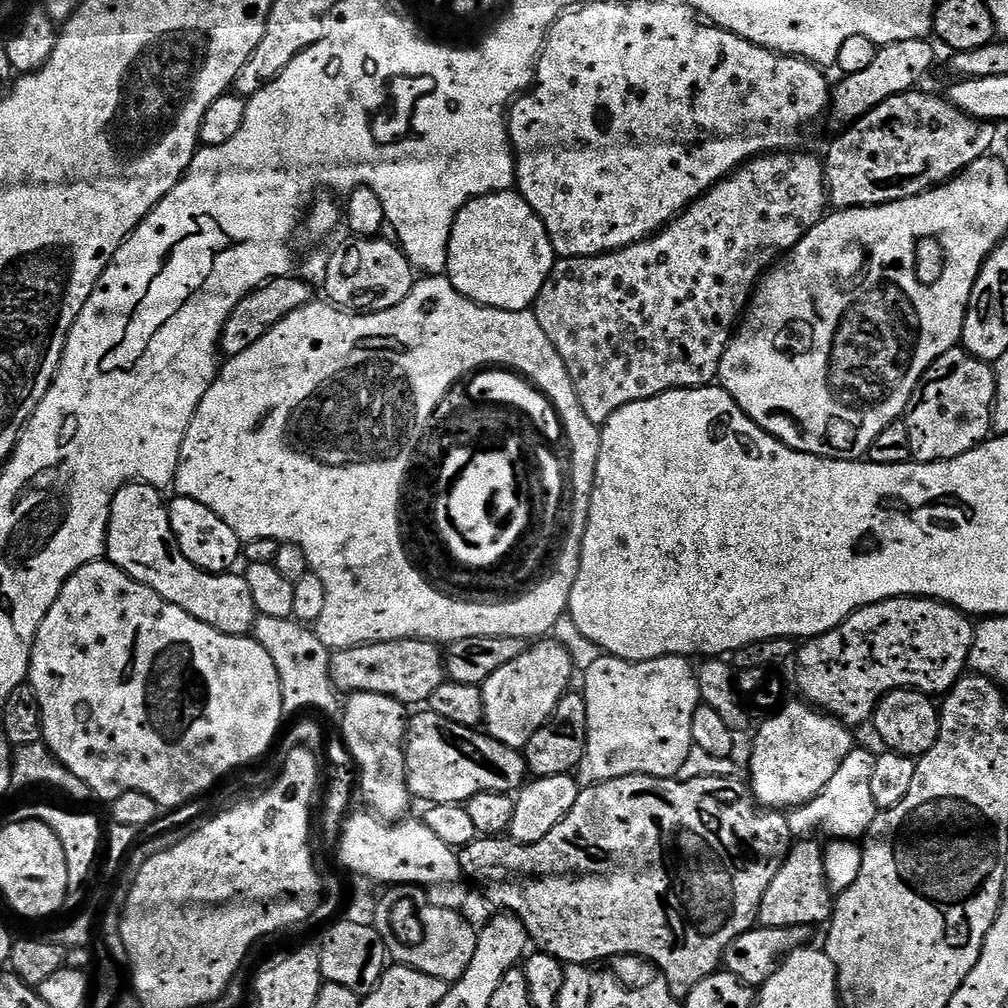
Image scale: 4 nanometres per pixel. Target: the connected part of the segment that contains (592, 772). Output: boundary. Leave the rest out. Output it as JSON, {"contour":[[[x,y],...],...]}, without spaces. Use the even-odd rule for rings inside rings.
{"contour":[[[600,654],[597,657],[597,660],[584,672],[582,695],[586,702],[586,726],[588,727],[588,733],[586,734],[586,750],[578,769],[579,783],[584,786],[601,784],[607,780],[622,778],[623,776],[679,777],[681,775],[680,771],[684,768],[684,763],[688,760],[688,755],[694,752],[692,723],[694,722],[694,714],[702,703],[700,691],[698,690],[698,682],[696,681],[697,669],[694,667],[693,661],[686,656],[659,656],[646,662],[630,662],[629,660],[623,660],[617,656],[609,656],[607,654]]]}

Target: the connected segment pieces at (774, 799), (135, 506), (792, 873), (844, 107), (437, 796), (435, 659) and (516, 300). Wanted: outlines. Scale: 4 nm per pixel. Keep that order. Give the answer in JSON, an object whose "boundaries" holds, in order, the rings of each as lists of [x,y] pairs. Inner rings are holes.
{"boundaries":[[[[789,699],[783,707],[769,715],[773,715],[769,720],[761,722],[760,729],[757,730],[756,737],[752,740],[752,757],[748,760],[749,777],[747,776],[747,779],[750,781],[752,794],[756,797],[756,803],[773,810],[791,810],[810,802],[824,789],[826,782],[834,778],[834,770],[842,766],[846,754],[854,751],[853,729],[849,725],[820,711],[819,708],[812,707],[803,699],[795,699],[792,701]]],[[[139,482],[125,483],[116,491],[108,519],[107,559],[166,602],[198,618],[198,622],[227,636],[248,636],[255,629],[258,615],[250,586],[246,586],[243,575],[207,572],[194,566],[174,538],[168,504],[160,496],[161,489]]],[[[800,838],[791,845],[789,854],[784,860],[784,865],[774,874],[774,882],[762,894],[758,924],[761,928],[807,928],[812,924],[827,925],[832,918],[832,905],[834,893],[828,886],[828,878],[824,874],[824,848],[815,844],[815,839]]],[[[910,38],[906,42],[890,42],[877,47],[874,62],[870,62],[867,70],[859,74],[850,74],[835,81],[830,92],[830,116],[840,123],[840,126],[851,126],[857,120],[874,110],[882,102],[894,98],[903,92],[910,92],[921,87],[924,75],[932,68],[936,60],[936,52],[932,49],[933,41],[925,38]]],[[[420,710],[416,717],[406,724],[404,742],[404,761],[408,771],[408,791],[417,801],[428,800],[432,804],[464,804],[483,792],[519,793],[529,779],[528,763],[524,761],[523,751],[506,746],[488,735],[487,731],[458,726],[438,714]]],[[[391,640],[381,644],[363,644],[353,648],[342,648],[331,653],[330,674],[332,683],[341,693],[369,692],[382,694],[399,700],[405,706],[411,704],[423,705],[442,686],[446,679],[444,670],[444,652],[430,640]]],[[[519,191],[495,192],[490,196],[474,198],[456,215],[456,221],[452,227],[450,242],[448,243],[448,270],[446,275],[448,281],[454,286],[454,290],[458,290],[466,298],[473,300],[475,304],[483,304],[486,308],[497,308],[498,310],[506,310],[507,312],[527,312],[535,305],[542,286],[546,286],[546,278],[550,278],[550,270],[556,265],[557,259],[554,246],[546,234],[546,226],[542,226],[538,214],[534,214],[534,210],[522,199]]]]}

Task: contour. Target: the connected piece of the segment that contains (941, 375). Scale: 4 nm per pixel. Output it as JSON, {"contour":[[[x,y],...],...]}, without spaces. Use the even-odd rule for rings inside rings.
{"contour":[[[963,347],[951,348],[922,374],[902,423],[910,434],[912,460],[929,464],[966,454],[989,439],[992,405],[996,402],[996,369],[989,361],[969,356]]]}

